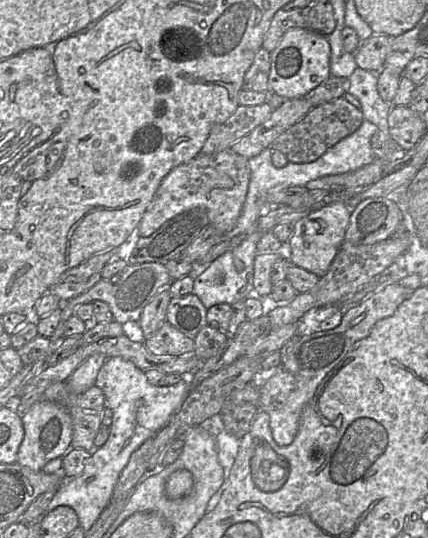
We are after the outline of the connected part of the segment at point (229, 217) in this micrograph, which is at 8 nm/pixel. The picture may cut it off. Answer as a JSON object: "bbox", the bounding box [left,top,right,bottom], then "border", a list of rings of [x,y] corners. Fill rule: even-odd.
{"bbox":[138,149,250,237],"border":[[[231,149],[214,154],[199,154],[174,168],[160,183],[138,227],[141,237],[147,237],[174,216],[193,208],[207,213],[210,226],[225,235],[231,231],[246,200],[250,183],[249,159]]]}

